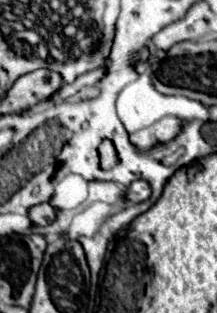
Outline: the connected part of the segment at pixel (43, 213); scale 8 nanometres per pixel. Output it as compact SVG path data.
M48 202L36 204L36 206L32 206L32 208L28 210L28 218L30 218L32 224L36 224L36 226L46 226L46 224L50 224L50 222L54 220L54 216L56 216L56 210L54 210Z

